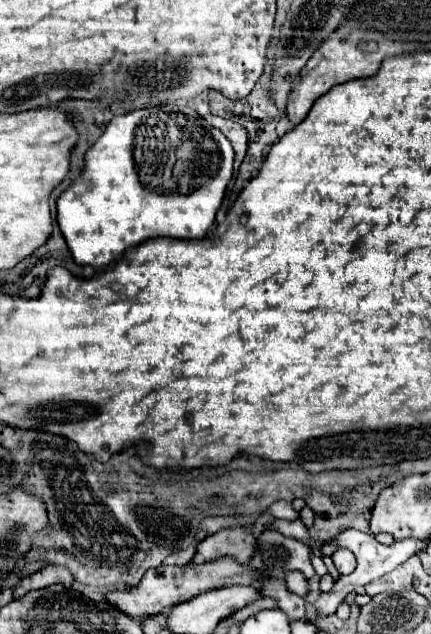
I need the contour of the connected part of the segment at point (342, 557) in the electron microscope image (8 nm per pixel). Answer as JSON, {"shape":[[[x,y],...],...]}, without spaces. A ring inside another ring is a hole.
{"shape":[[[339,547],[335,553],[333,553],[333,563],[337,567],[337,571],[341,575],[349,575],[353,569],[355,569],[355,555],[345,549],[345,547]]]}

